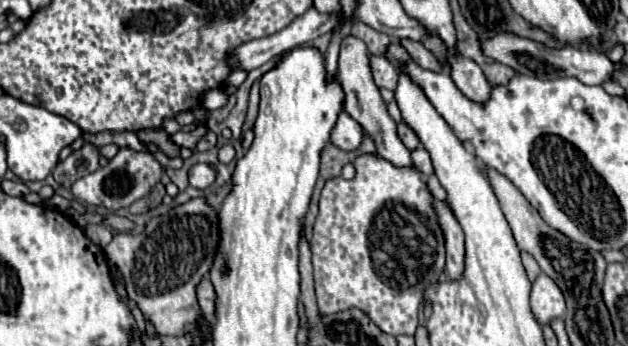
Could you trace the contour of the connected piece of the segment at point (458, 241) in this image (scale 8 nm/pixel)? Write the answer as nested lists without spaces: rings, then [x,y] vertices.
[[[434,200],[432,208],[436,210],[438,224],[446,240],[446,272],[450,274],[450,278],[460,278],[464,270],[464,232],[456,222],[452,210],[444,202]]]

